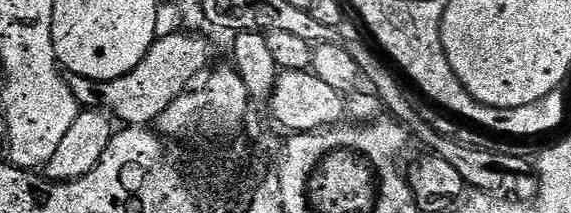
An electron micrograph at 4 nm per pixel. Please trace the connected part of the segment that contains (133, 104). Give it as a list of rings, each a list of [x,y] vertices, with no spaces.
[[[185,33],[158,37],[147,56],[143,56],[143,60],[139,60],[139,64],[131,72],[127,72],[127,76],[119,76],[110,82],[96,82],[87,76],[69,74],[69,87],[78,107],[106,111],[114,119],[122,118],[125,121],[122,123],[129,126],[148,127],[156,123],[157,117],[167,112],[167,104],[186,93],[194,85],[193,78],[200,79],[210,69],[209,61],[213,58],[213,50],[209,47],[208,40],[197,34]]]

